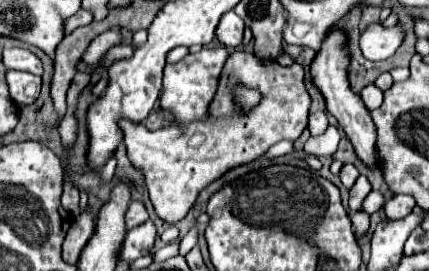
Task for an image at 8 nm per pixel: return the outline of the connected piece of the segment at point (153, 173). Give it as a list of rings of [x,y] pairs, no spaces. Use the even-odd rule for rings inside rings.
[[[235,51],[233,55],[229,55],[223,67],[219,95],[215,97],[215,103],[211,103],[211,119],[207,119],[207,123],[189,123],[183,129],[161,127],[157,131],[149,131],[143,123],[119,119],[119,129],[123,133],[123,143],[127,145],[129,161],[143,173],[157,217],[169,225],[185,219],[193,209],[199,193],[207,185],[223,177],[227,171],[261,157],[271,145],[283,139],[299,139],[299,135],[307,127],[311,105],[303,75],[305,73],[299,63],[281,67],[275,61],[263,61],[253,53]],[[237,83],[245,83],[263,91],[263,103],[259,103],[259,107],[249,115],[231,119],[231,111],[235,111],[231,89]]]

